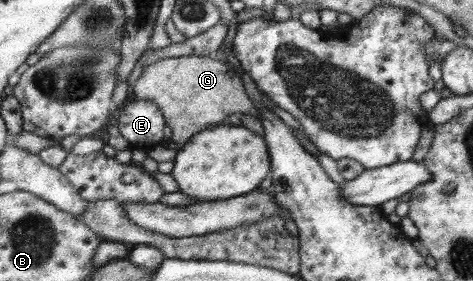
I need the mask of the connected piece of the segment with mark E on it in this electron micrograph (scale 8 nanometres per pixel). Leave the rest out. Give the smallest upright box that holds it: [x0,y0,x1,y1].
[115,99,165,149]

